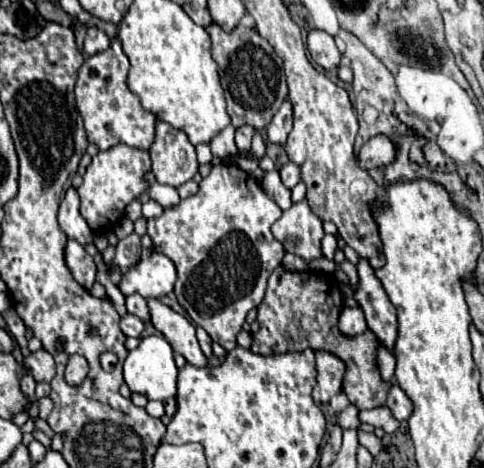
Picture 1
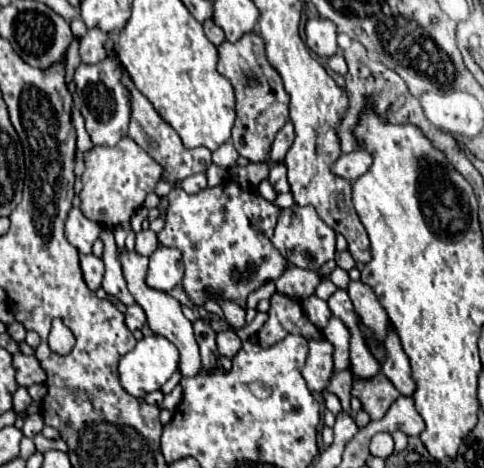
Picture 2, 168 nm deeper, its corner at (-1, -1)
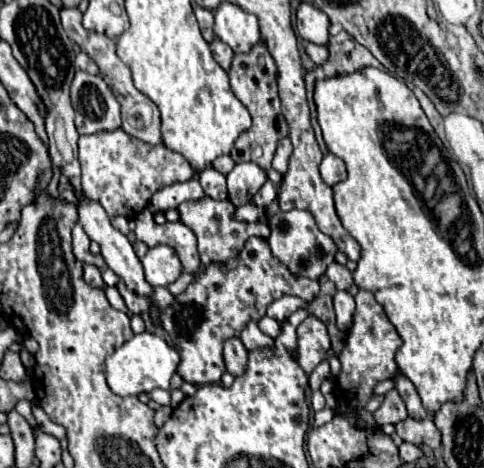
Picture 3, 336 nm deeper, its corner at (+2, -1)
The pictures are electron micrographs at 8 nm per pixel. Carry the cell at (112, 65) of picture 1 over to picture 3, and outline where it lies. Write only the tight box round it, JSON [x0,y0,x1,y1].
[72,72,120,134]

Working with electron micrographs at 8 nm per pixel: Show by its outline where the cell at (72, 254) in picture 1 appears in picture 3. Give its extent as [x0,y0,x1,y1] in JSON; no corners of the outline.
[84,264,104,288]

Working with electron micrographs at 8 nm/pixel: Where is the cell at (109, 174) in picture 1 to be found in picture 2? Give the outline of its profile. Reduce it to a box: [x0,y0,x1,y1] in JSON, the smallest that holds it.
[79,138,161,228]

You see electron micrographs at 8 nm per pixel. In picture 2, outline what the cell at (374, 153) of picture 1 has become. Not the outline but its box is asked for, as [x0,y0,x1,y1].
[333,150,371,180]

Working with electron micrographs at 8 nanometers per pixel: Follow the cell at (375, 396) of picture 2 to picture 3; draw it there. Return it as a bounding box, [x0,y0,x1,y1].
[374,390,408,424]

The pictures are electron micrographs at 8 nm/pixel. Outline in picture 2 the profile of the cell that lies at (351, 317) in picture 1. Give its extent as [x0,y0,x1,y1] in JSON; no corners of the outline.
[323,316,351,370]

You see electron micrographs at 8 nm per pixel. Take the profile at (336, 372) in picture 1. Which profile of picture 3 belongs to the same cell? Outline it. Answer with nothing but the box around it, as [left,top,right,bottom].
[296,316,330,374]

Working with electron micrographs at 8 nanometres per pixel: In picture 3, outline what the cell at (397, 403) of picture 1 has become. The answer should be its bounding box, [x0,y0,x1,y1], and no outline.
[396,416,440,450]

